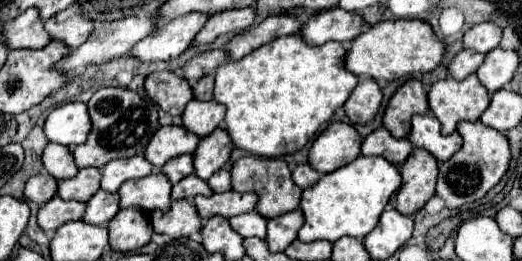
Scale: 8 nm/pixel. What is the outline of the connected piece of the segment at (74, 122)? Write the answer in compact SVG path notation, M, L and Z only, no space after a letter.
M66 103L56 107L44 125L44 133L52 143L66 147L82 145L92 129L86 103Z

